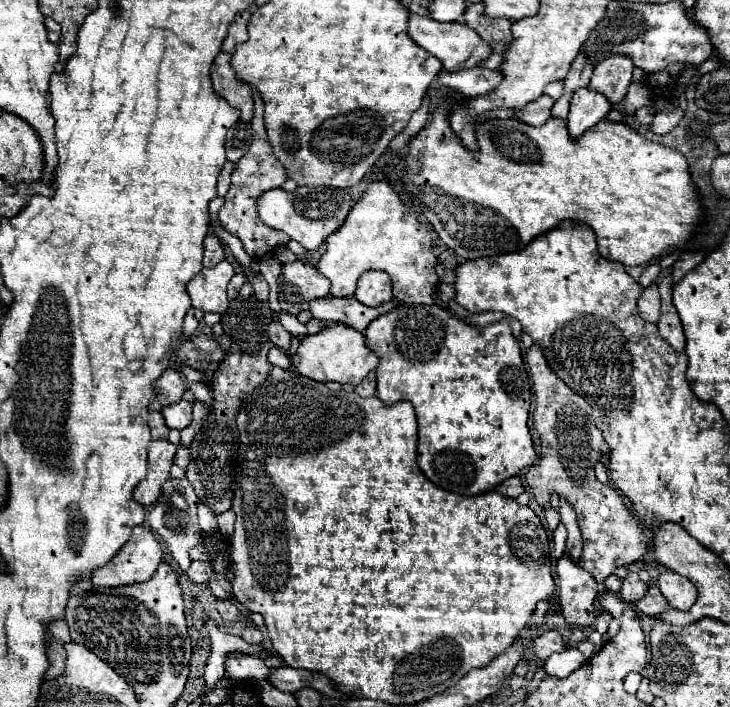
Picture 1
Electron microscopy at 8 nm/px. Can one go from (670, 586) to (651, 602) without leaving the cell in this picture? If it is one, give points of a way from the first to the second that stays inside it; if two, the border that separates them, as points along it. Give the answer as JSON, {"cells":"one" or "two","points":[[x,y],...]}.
{"cells":"two","points":[[657,585],[659,587],[659,590],[665,595],[665,598],[669,601],[669,604],[672,606],[672,609]]}

